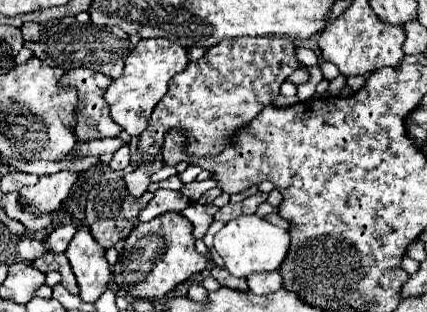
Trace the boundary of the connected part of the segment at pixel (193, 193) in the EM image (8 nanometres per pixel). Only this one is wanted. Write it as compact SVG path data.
M213 178L204 181L193 181L183 186L180 192L187 196L190 200L197 201L206 191L217 186L217 182Z

